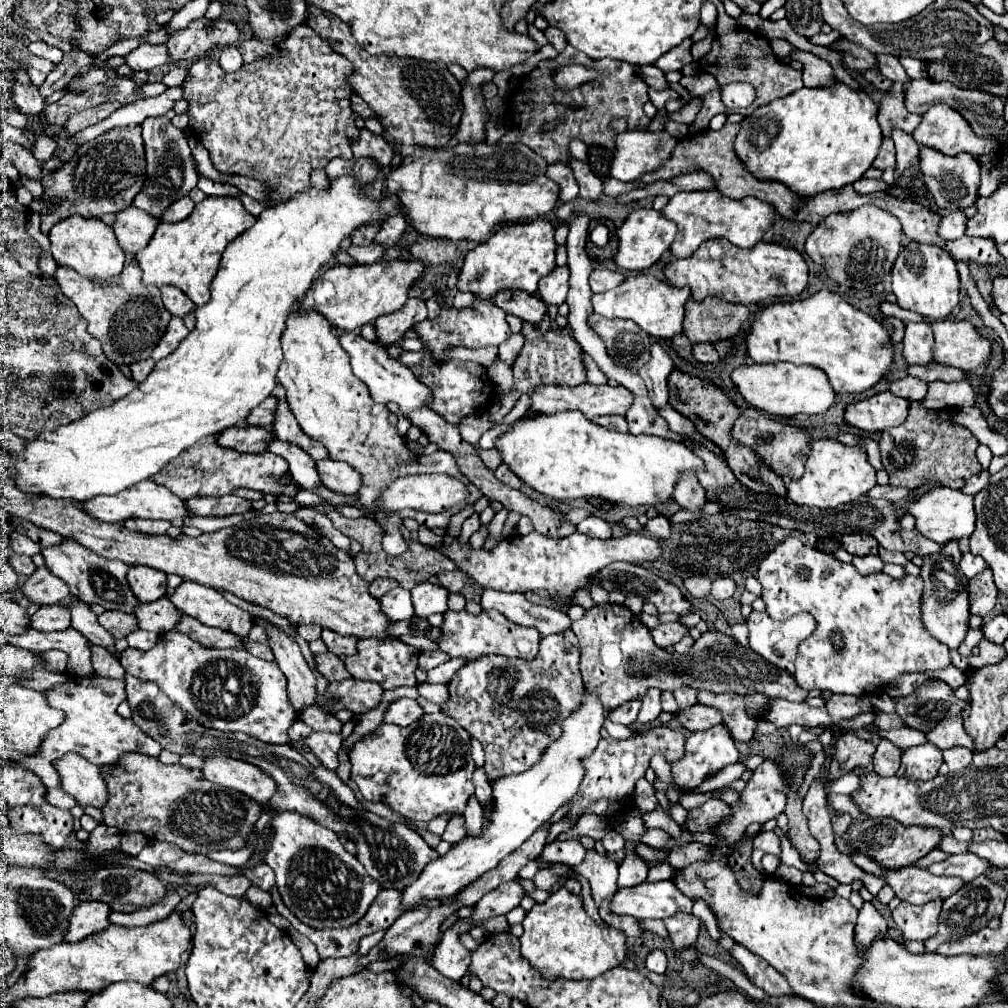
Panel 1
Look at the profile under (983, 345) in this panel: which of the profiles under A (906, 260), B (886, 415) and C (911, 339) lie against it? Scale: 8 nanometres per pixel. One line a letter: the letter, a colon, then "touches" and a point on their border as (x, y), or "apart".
A: touches (941, 319)
B: apart
C: touches (933, 341)

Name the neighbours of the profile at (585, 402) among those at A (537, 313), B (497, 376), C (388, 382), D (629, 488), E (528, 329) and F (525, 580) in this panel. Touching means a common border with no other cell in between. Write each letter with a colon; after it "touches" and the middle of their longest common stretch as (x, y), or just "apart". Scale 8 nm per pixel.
A: apart
B: apart
C: apart
D: touches (566, 410)
E: touches (557, 384)
F: apart

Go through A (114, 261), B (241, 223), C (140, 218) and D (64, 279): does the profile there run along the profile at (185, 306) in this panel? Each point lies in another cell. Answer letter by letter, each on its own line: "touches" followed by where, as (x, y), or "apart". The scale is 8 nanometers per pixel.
A: apart
B: touches (182, 292)
C: apart
D: touches (163, 304)

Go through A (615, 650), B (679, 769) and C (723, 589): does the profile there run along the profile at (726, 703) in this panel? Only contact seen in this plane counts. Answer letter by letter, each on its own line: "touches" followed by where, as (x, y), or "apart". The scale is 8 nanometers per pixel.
A: touches (734, 693)
B: touches (729, 731)
C: apart

